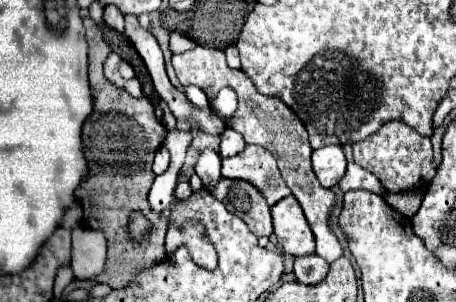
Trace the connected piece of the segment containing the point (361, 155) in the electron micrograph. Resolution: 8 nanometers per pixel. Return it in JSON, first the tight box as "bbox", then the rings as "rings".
{"bbox":[353,120,437,192],"rings":[[[399,120],[385,122],[385,126],[381,126],[375,134],[353,144],[353,156],[355,164],[375,174],[387,192],[403,192],[417,188],[419,184],[429,184],[433,180],[433,174],[437,172],[437,168],[433,166],[431,140],[419,136]]]}

